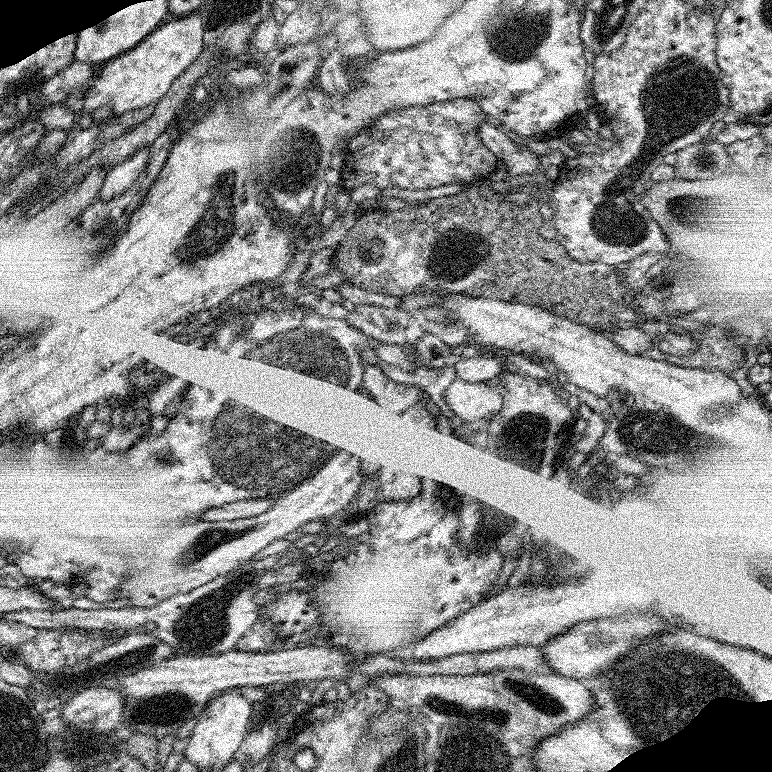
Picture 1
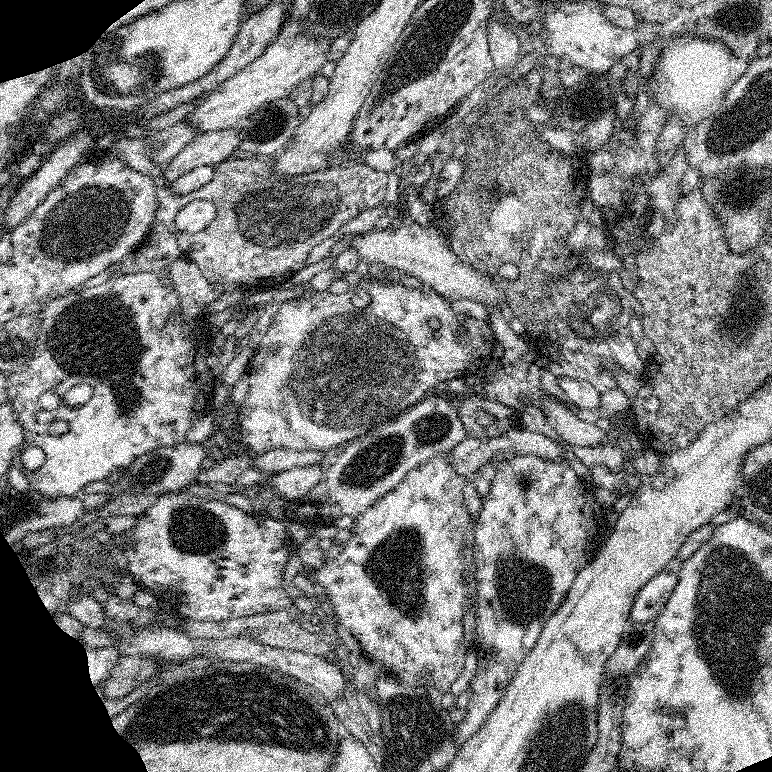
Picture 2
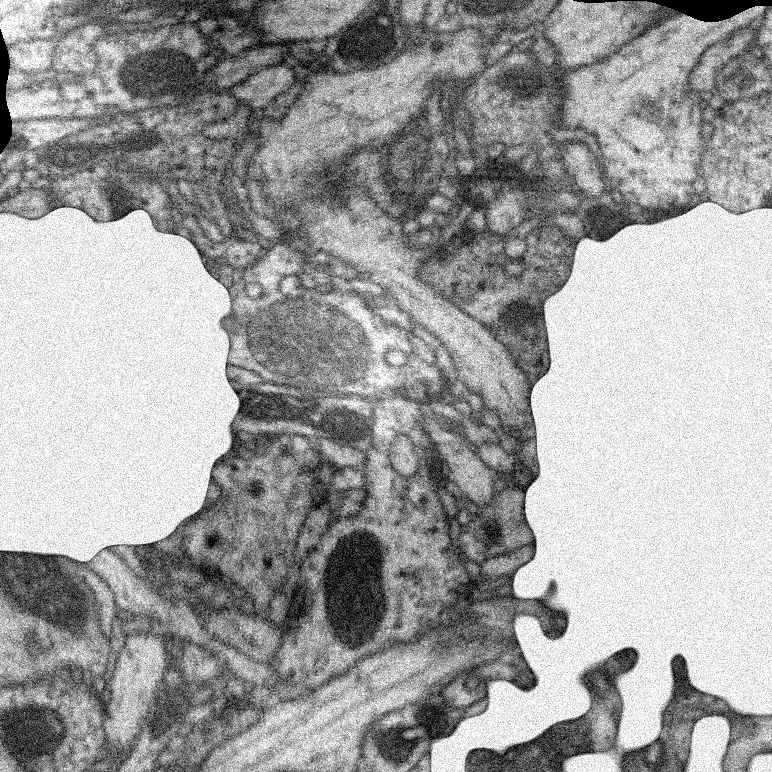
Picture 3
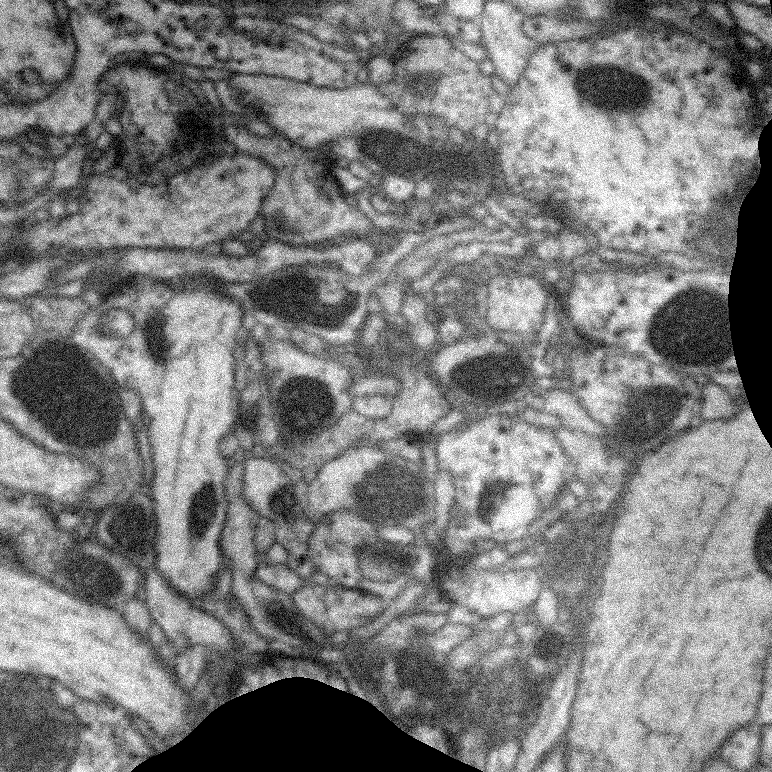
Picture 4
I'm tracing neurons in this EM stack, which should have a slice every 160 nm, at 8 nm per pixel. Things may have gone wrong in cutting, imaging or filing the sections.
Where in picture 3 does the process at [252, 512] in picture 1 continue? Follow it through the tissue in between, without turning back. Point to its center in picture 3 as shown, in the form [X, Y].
[239, 375]

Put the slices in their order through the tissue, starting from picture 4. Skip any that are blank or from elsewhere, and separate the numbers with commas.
4, 2, 3, 1

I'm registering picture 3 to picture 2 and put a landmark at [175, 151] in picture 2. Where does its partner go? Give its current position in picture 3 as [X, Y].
[271, 37]

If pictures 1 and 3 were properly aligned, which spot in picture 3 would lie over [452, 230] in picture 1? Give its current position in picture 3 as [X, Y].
[524, 285]

